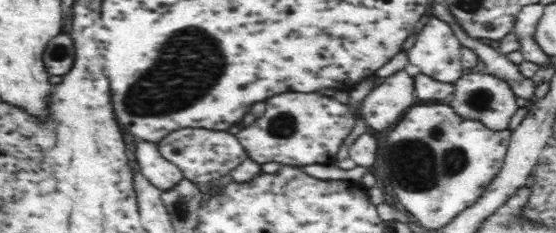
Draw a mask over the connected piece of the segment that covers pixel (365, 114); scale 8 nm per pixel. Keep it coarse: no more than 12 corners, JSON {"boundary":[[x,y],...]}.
{"boundary":[[413,70],[376,85],[357,108],[380,132],[417,102]]}

